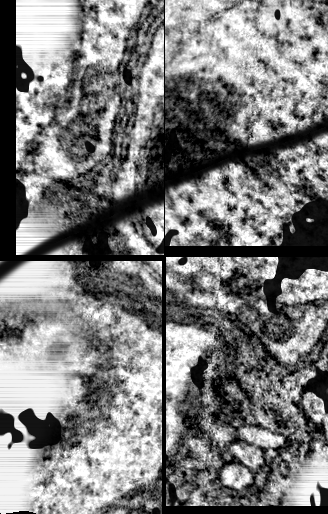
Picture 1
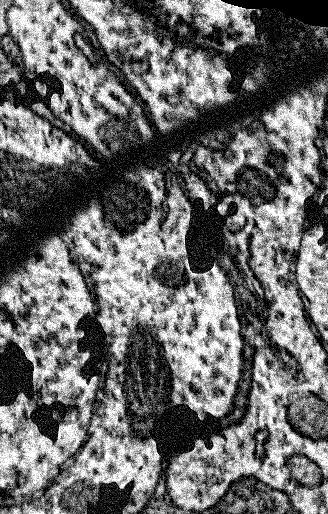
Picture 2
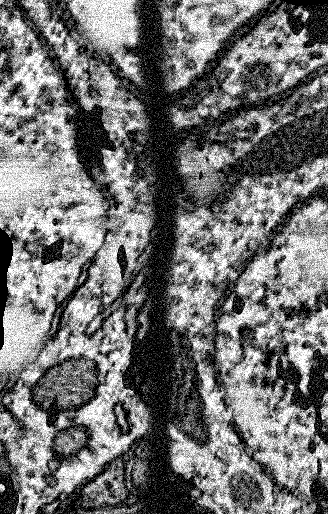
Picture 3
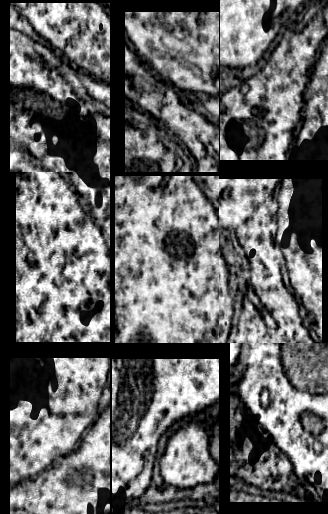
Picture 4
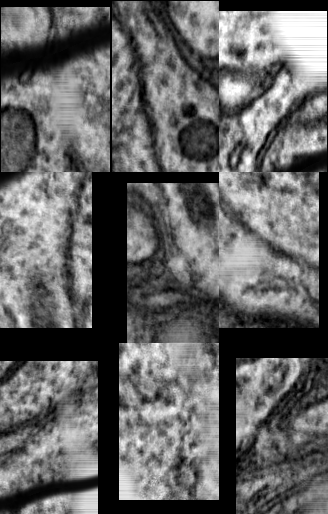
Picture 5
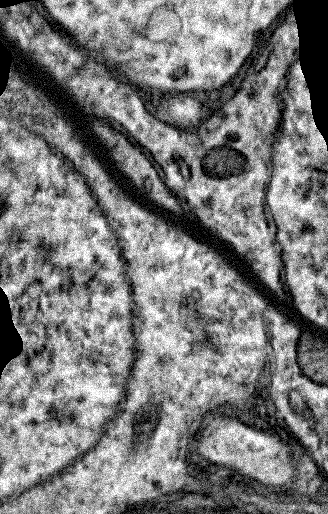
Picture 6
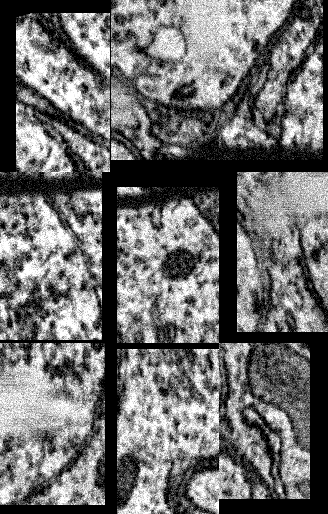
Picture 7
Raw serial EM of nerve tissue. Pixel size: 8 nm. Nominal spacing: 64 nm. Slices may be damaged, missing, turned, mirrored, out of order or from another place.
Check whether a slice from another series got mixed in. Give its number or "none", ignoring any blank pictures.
1

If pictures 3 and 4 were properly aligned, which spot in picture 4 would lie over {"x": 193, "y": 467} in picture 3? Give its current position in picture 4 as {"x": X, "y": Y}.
{"x": 128, "y": 460}

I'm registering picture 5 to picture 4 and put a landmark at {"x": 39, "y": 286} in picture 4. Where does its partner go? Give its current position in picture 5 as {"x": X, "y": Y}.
{"x": 186, "y": 403}

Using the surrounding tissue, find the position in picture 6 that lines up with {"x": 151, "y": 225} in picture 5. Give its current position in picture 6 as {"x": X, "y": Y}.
{"x": 199, "y": 427}

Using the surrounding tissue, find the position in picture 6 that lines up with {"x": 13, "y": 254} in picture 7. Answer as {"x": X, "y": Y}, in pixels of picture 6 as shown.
{"x": 51, "y": 236}

